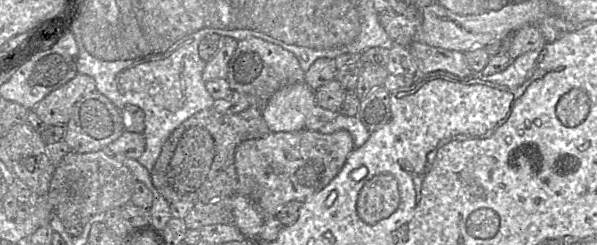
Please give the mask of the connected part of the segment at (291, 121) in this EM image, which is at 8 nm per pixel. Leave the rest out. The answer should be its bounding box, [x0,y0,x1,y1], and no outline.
[261,82,315,132]

